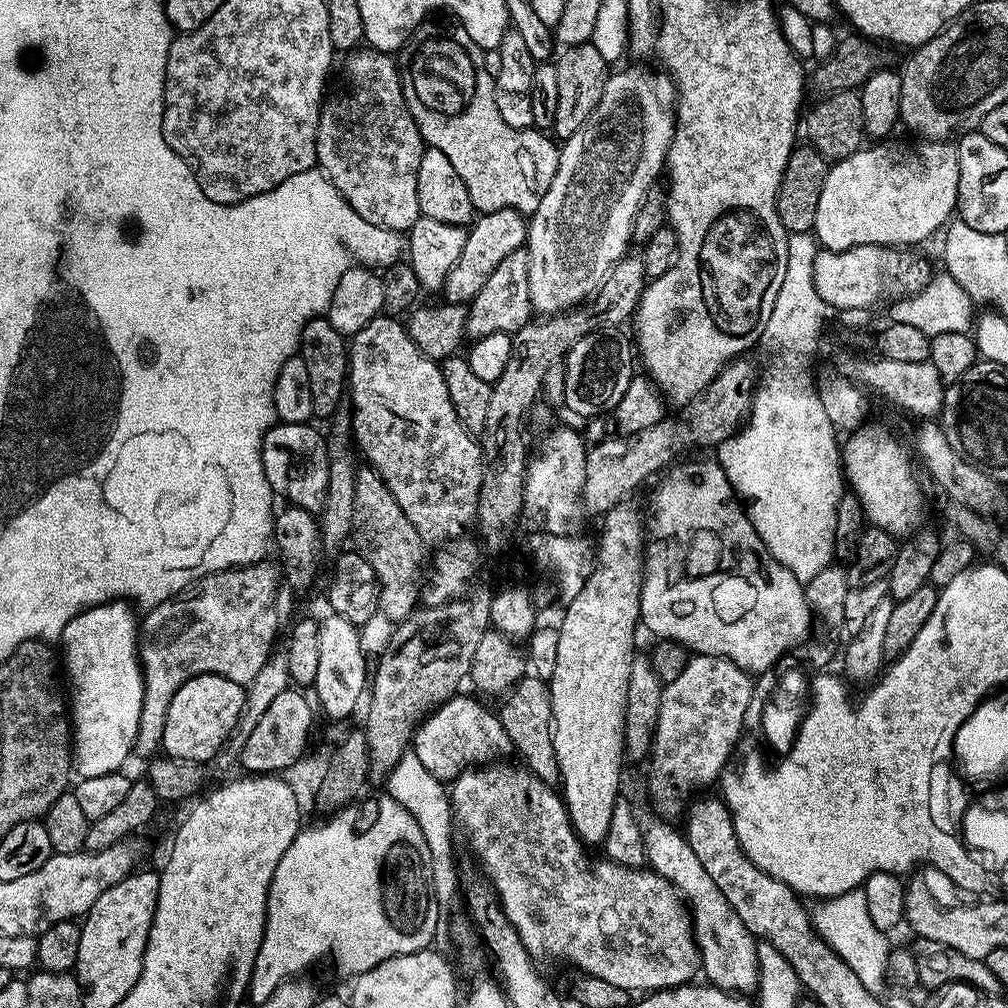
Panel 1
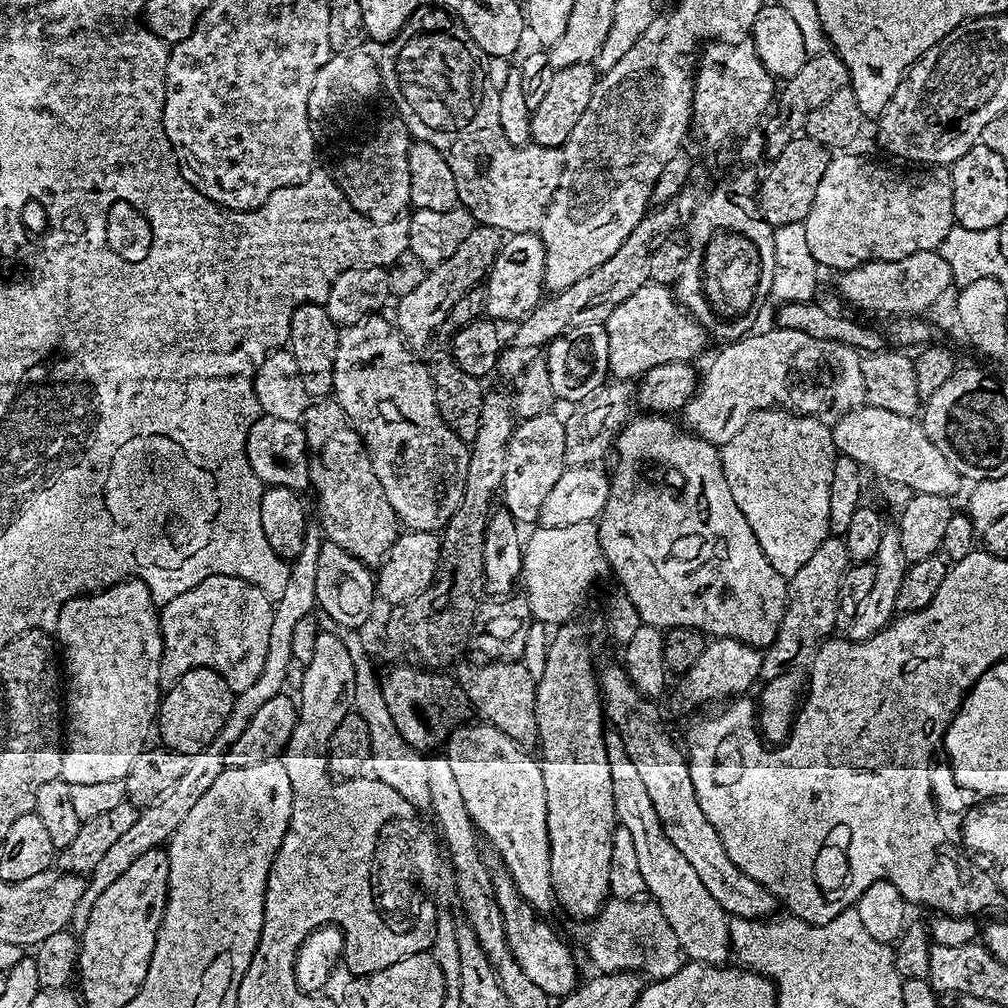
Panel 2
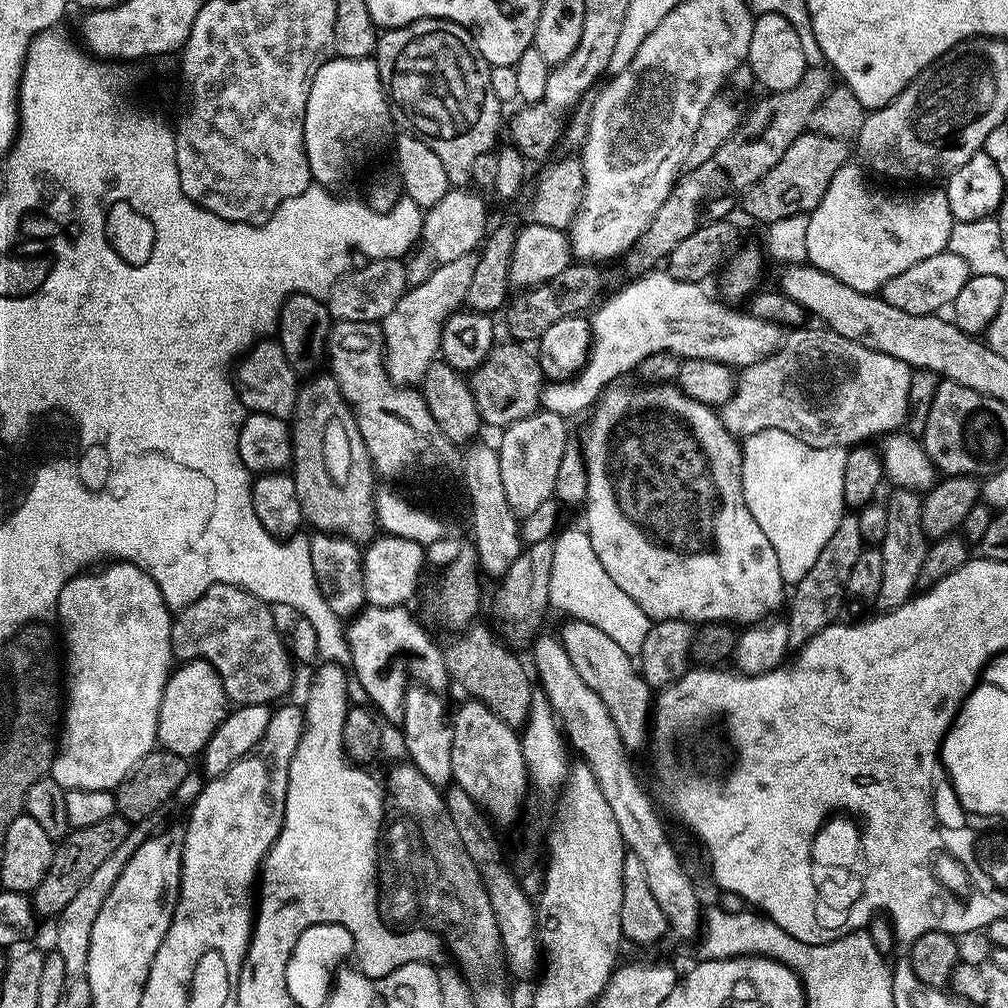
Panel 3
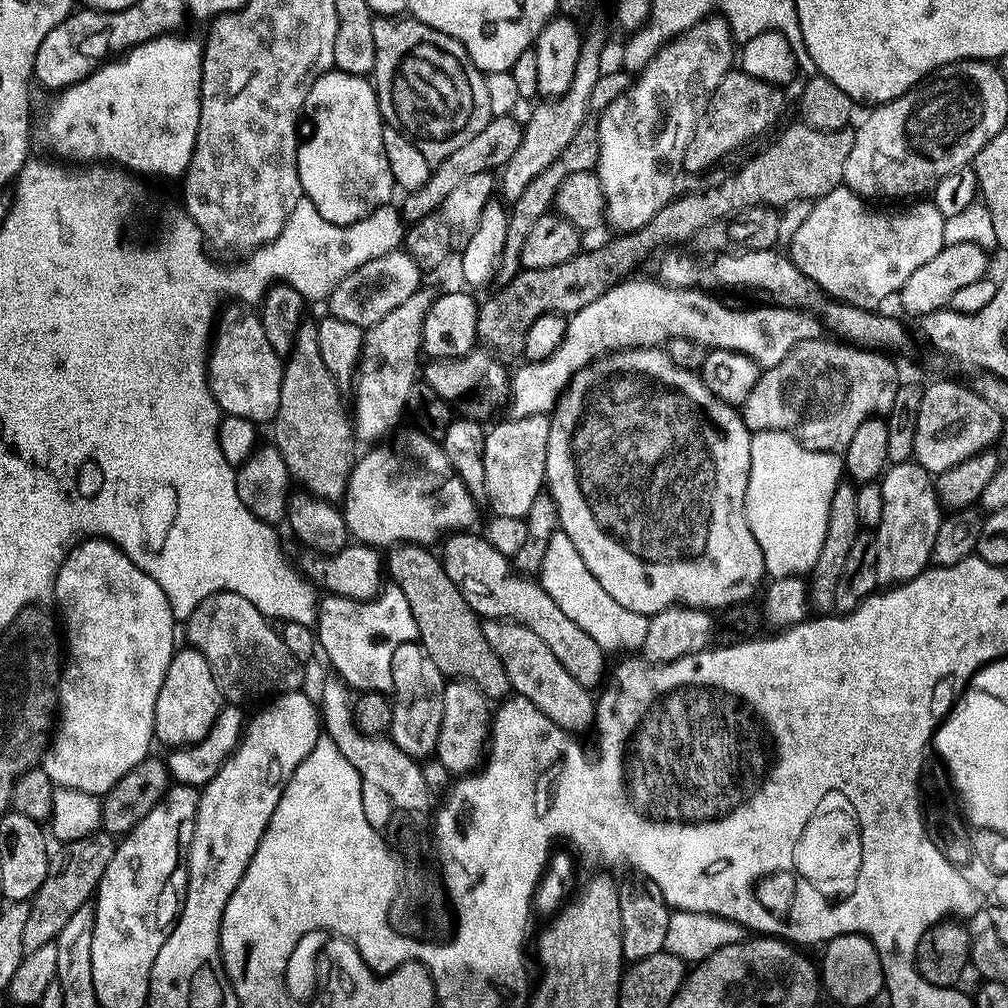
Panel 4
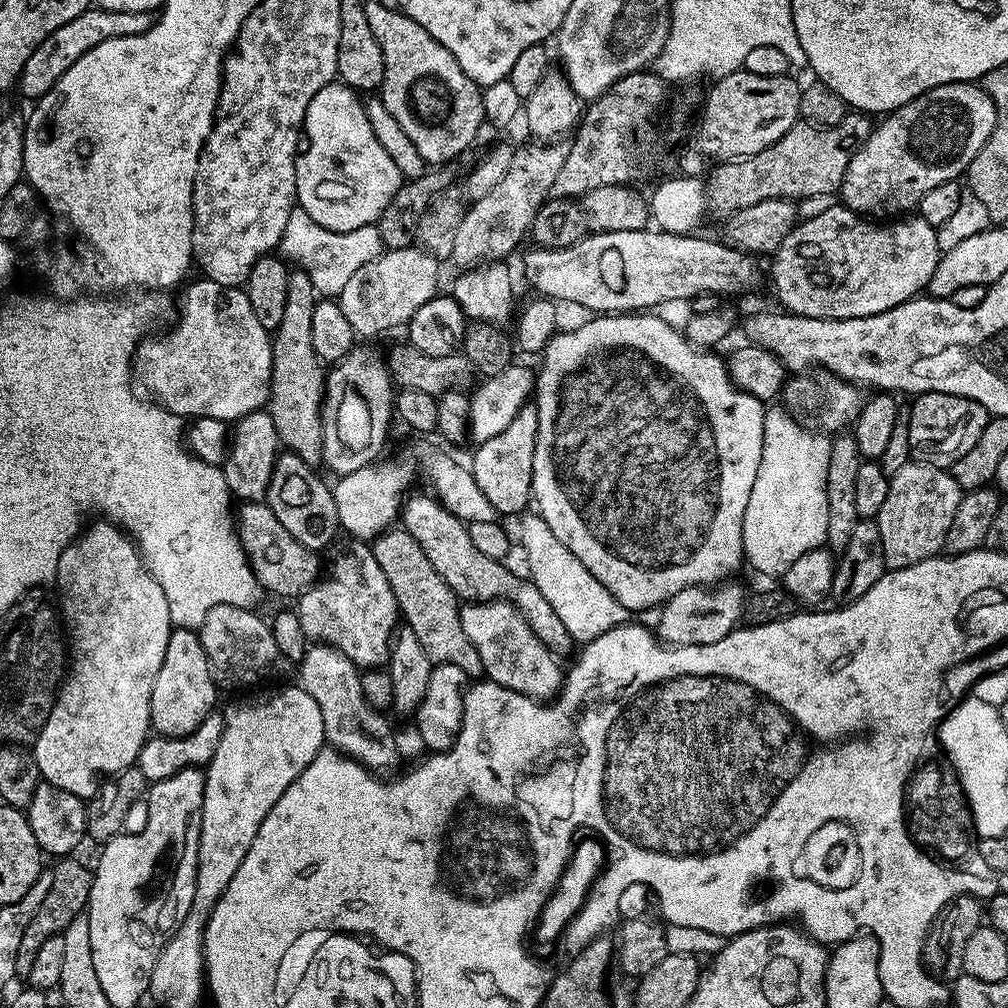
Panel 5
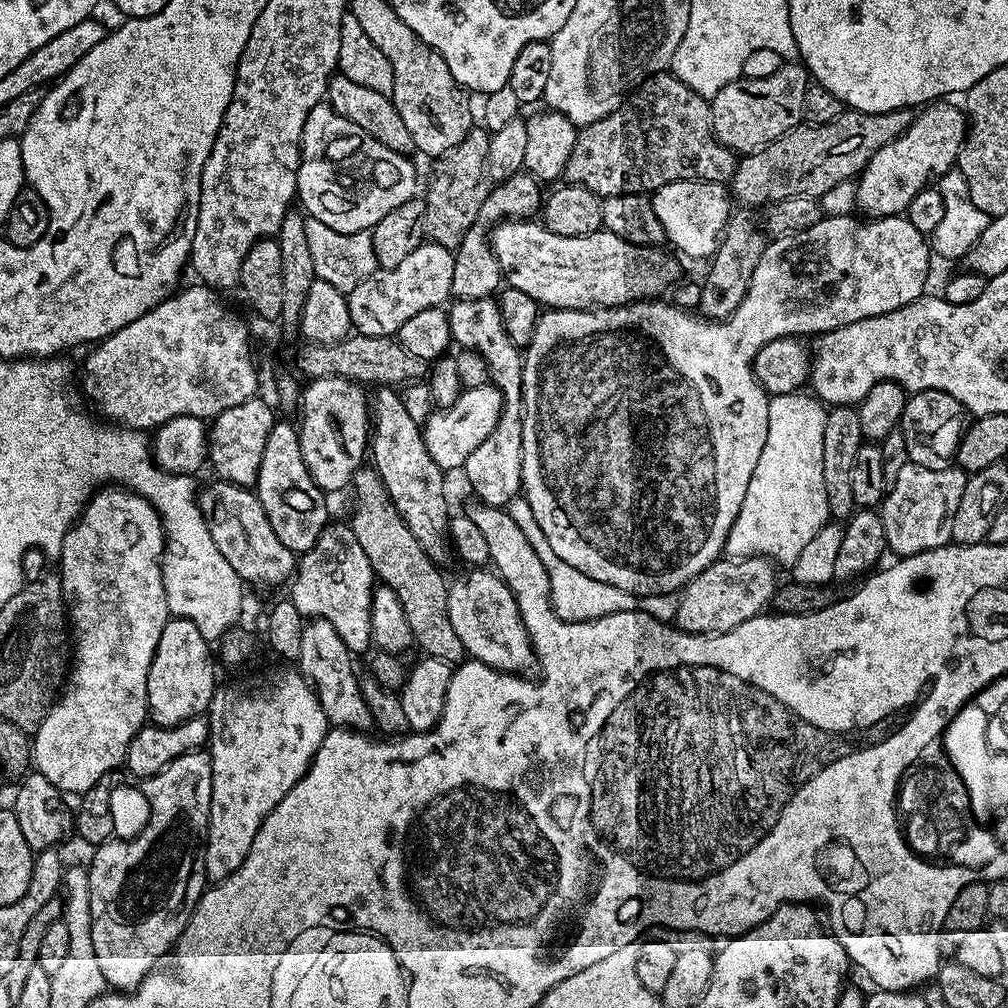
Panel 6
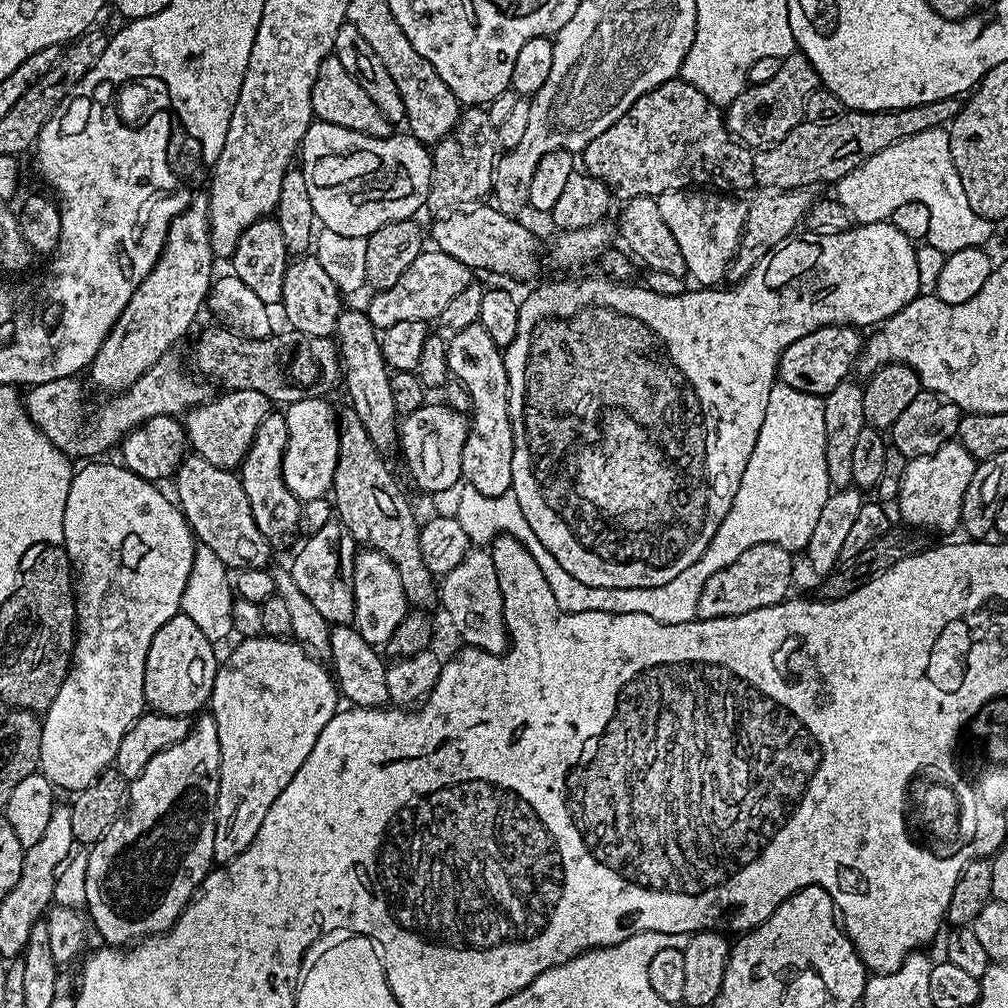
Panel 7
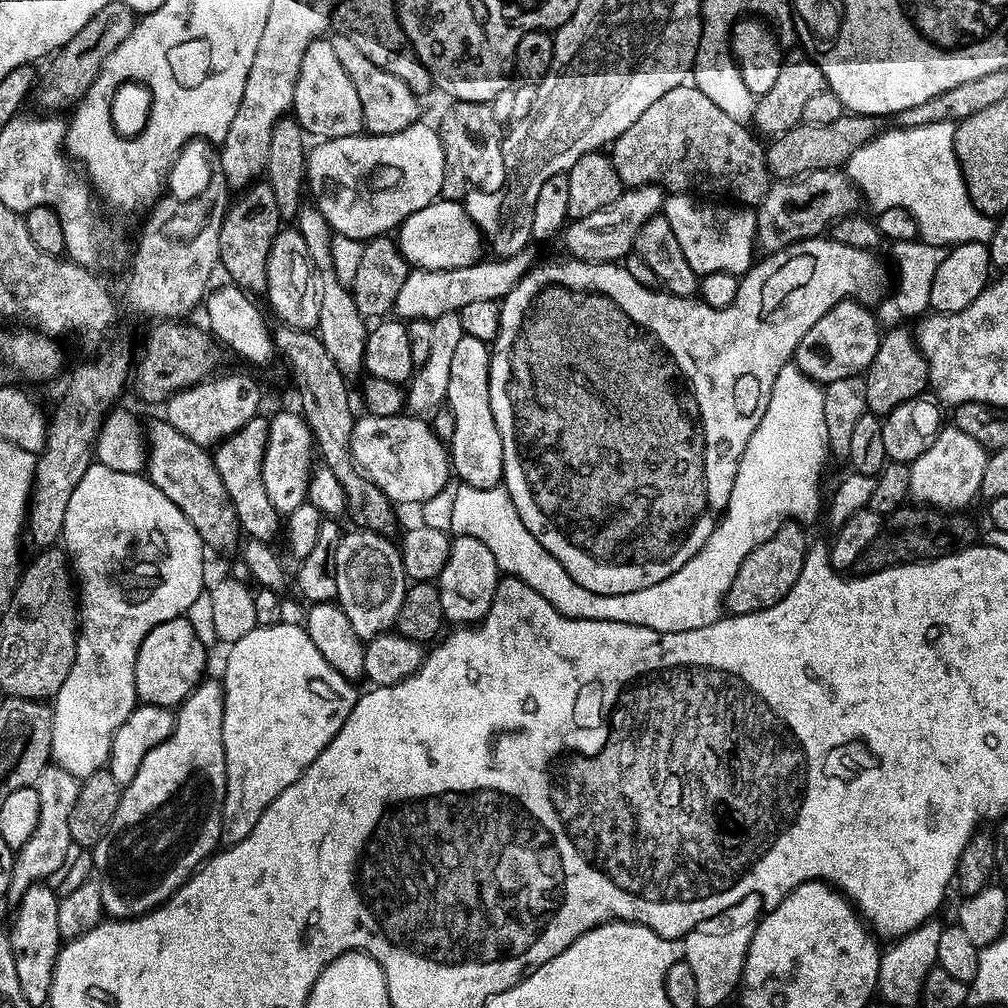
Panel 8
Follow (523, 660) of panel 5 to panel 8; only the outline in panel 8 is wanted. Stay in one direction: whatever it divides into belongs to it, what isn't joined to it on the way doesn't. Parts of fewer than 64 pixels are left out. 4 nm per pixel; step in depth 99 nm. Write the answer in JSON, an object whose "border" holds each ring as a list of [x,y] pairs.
{"border":[[[456,536],[438,577],[445,621],[457,620],[457,625],[472,626],[483,620],[494,602],[494,590],[501,575],[500,567],[494,562],[494,554],[490,554],[490,550],[486,550],[478,538]]]}

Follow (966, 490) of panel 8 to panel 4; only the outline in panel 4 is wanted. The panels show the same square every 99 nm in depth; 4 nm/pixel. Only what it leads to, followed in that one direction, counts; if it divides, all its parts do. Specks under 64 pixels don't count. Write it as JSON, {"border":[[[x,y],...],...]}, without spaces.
{"border":[[[915,461],[891,465],[881,477],[882,521],[876,529],[879,585],[894,586],[913,580],[931,563],[931,556],[944,510],[937,498],[935,479]]]}

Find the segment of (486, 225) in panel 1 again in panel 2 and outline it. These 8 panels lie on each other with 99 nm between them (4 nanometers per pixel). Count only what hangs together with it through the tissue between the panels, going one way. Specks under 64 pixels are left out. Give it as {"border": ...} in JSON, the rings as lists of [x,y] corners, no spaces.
{"border":[[[473,227],[471,234],[462,242],[462,246],[458,246],[458,250],[454,250],[454,254],[450,254],[446,262],[435,265],[422,282],[422,286],[418,286],[418,290],[399,297],[397,304],[400,305],[396,308],[394,323],[413,349],[420,350],[420,347],[435,334],[436,328],[443,326],[444,319],[455,310],[456,303],[479,280],[481,283],[487,277],[489,268],[500,253],[501,243],[501,233],[496,229]]]}

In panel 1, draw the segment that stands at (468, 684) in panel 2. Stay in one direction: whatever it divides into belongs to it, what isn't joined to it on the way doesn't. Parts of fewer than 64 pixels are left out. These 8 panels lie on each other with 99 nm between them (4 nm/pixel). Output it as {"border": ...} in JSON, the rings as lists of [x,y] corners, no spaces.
{"border":[[[525,675],[508,692],[504,701],[506,701],[505,704],[498,708],[498,715],[506,730],[511,747],[520,751],[527,770],[533,772],[542,783],[559,785],[560,770],[552,741],[552,703],[547,683],[536,675]]]}

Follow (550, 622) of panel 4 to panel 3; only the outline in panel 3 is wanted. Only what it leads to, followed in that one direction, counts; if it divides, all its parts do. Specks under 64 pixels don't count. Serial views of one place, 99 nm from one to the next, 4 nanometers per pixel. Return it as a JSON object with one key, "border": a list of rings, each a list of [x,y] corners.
{"border":[[[574,618],[563,622],[558,639],[573,663],[578,678],[602,698],[624,746],[634,748],[646,738],[652,710],[652,689],[640,675],[633,657],[626,654],[622,646],[612,641],[598,626]]]}

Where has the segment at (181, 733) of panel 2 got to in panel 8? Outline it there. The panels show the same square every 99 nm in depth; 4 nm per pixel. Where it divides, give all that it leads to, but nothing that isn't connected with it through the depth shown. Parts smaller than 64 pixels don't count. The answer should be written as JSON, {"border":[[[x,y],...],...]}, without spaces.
{"border":[[[184,616],[154,626],[154,630],[142,638],[142,646],[138,650],[134,670],[137,697],[145,704],[179,706],[184,697],[200,685],[200,664],[207,662],[208,652],[209,649],[201,645],[198,634],[192,632],[190,622]]]}

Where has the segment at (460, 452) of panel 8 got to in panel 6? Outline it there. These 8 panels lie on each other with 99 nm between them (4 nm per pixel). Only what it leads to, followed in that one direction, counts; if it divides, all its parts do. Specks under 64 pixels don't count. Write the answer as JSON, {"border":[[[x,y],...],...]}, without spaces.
{"border":[[[495,299],[456,300],[448,312],[450,334],[461,349],[480,353],[486,362],[491,383],[504,395],[502,414],[496,429],[470,458],[466,458],[462,475],[468,479],[470,487],[476,491],[475,499],[481,504],[504,508],[522,492],[522,370],[524,357],[521,349],[510,342],[506,326],[502,326],[500,305]]]}

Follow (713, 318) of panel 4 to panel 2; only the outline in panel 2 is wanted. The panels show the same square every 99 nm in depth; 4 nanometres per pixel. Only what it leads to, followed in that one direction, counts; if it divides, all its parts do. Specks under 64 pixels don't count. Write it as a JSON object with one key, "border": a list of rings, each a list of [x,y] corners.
{"border":[[[662,284],[638,290],[638,294],[628,298],[610,316],[606,327],[610,342],[608,367],[616,378],[643,377],[649,368],[666,360],[695,361],[696,352],[702,351],[710,343],[704,327],[688,315],[687,308],[679,299],[674,298],[673,289]]]}

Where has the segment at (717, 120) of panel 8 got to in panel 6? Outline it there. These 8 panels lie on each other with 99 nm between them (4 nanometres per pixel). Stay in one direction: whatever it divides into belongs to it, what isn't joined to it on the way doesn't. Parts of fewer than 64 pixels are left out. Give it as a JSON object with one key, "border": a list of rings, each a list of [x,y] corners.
{"border":[[[665,70],[642,81],[631,100],[614,109],[606,118],[583,125],[577,131],[574,150],[569,151],[570,158],[562,170],[567,183],[586,186],[586,190],[603,198],[622,194],[651,194],[675,180],[709,180],[712,184],[723,185],[731,181],[736,173],[738,156],[714,134],[712,105],[705,97],[699,96],[671,71]]]}

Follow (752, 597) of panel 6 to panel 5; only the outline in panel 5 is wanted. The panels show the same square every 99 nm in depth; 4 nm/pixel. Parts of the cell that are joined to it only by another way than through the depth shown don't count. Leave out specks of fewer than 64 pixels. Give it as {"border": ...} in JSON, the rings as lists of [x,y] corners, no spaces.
{"border":[[[721,582],[715,586],[697,586],[678,590],[660,608],[660,621],[654,630],[661,644],[673,648],[682,646],[710,646],[710,642],[722,642],[736,631],[744,614],[746,591],[740,584]]]}

